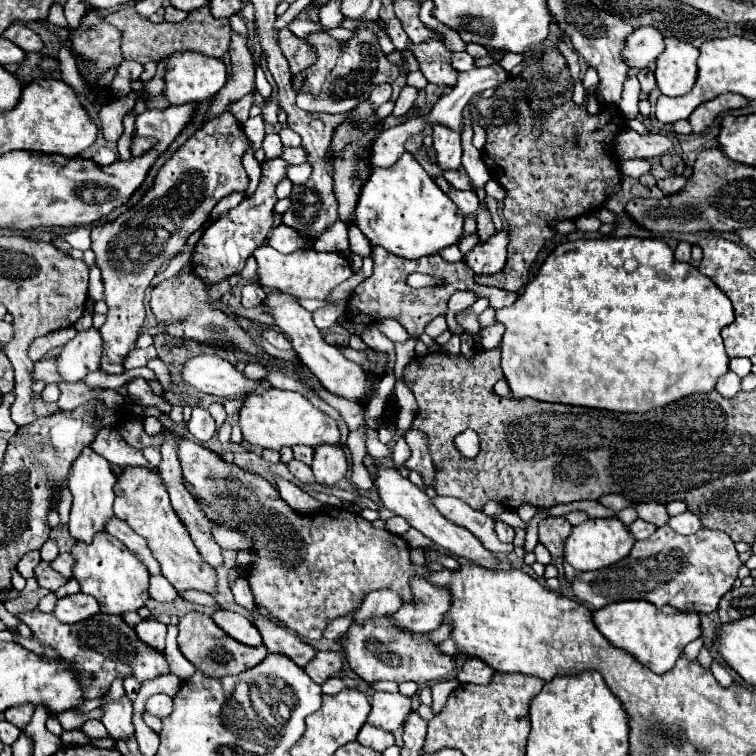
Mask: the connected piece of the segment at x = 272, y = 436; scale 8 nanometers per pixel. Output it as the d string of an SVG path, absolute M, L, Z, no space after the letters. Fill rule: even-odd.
M269 388L263 394L249 394L243 400L243 408L239 412L239 426L233 424L231 442L239 444L243 438L249 444L257 444L261 448L271 448L271 450L281 450L283 446L297 446L297 444L315 448L323 442L339 444L339 430L335 420L331 420L327 414L315 408L303 394Z

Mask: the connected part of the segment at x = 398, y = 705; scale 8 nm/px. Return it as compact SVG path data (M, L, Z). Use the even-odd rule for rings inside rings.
M375 692L367 722L387 732L395 732L403 726L407 712L411 712L411 700L407 696Z

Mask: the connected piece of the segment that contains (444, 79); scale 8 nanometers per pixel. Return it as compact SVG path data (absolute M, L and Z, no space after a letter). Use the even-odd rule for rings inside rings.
M429 40L415 48L423 76L441 88L453 88L457 84L459 72L451 66L451 54L453 52L441 40Z

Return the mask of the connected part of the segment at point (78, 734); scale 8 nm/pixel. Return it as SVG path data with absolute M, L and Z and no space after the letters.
M71 730L71 732L63 732L61 734L61 740L65 746L83 746L83 744L89 744L89 738L81 732L81 730Z

